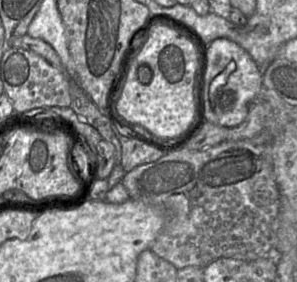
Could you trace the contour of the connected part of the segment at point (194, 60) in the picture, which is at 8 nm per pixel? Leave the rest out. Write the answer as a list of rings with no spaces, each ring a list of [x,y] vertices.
[[[169,24],[154,25],[146,44],[130,63],[126,82],[116,104],[118,113],[128,121],[141,124],[156,136],[172,138],[186,133],[199,117],[199,65],[200,48],[191,35]]]

